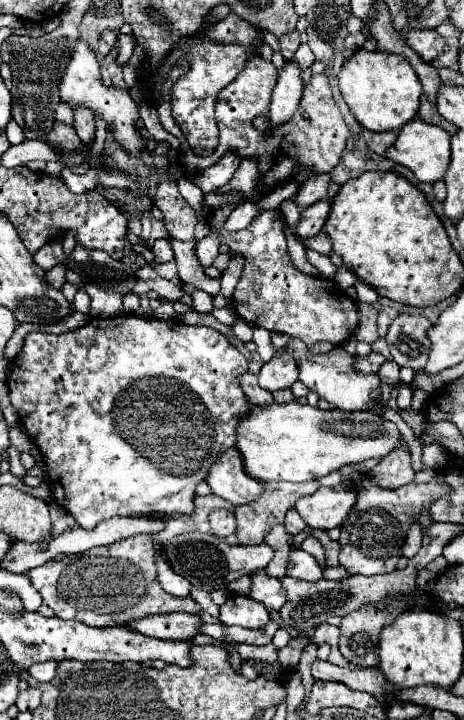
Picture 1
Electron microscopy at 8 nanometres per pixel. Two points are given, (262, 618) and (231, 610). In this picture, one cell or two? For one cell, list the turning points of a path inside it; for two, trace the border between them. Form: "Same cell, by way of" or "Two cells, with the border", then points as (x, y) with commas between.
Same cell, by way of (248, 615)

